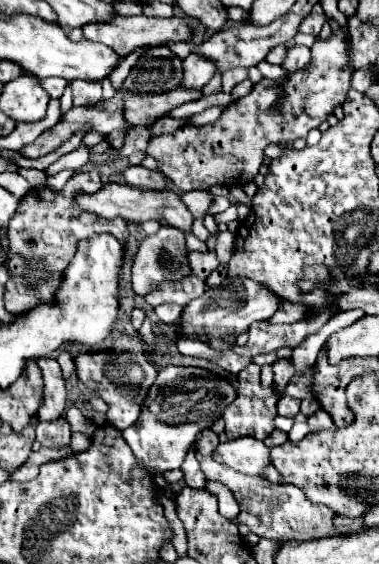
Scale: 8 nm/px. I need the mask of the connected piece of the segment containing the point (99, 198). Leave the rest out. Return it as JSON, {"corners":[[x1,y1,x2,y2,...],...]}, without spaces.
{"corners":[[108,182,108,184,102,184,102,188,94,194,86,194,86,192,74,194,74,202,76,202,78,208,82,208,86,212,94,212,102,218,124,218,126,222,144,222,144,220,164,218,170,226,174,226,178,230,184,230,184,232,190,232,190,226,192,226,190,210,184,206,180,196,174,194,174,192,138,190,134,186,128,186,128,184]]}

